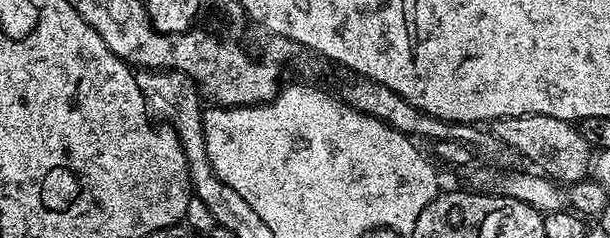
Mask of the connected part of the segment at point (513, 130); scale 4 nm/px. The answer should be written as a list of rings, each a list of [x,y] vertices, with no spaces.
[[[548,114],[505,116],[489,121],[488,131],[518,151],[527,165],[533,166],[541,175],[559,186],[578,184],[591,175],[592,149],[588,142],[584,142],[584,138],[571,121],[548,118]]]

